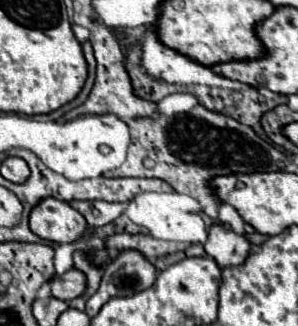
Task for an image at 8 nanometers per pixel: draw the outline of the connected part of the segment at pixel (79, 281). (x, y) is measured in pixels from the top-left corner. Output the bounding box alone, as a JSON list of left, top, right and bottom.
[50,269,86,301]

